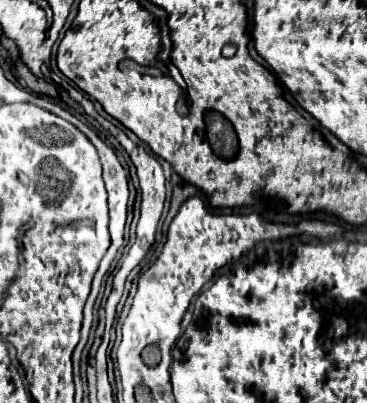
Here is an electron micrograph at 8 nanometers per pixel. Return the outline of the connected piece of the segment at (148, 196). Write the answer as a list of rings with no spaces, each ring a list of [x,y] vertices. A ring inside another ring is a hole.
[[[57,82],[59,86],[63,86],[67,92],[69,92],[69,96],[75,100],[75,102],[79,102],[81,106],[83,106],[83,110],[89,114],[89,116],[93,116],[109,134],[113,134],[117,140],[119,140],[119,144],[127,150],[127,154],[131,156],[131,160],[133,160],[133,164],[135,164],[135,168],[137,168],[137,174],[139,174],[139,184],[141,184],[141,218],[139,218],[139,224],[137,224],[137,240],[135,240],[135,244],[131,246],[131,250],[129,250],[129,254],[125,256],[125,260],[123,260],[123,264],[121,264],[121,268],[119,268],[119,272],[115,274],[115,280],[113,280],[113,292],[111,292],[111,296],[109,296],[109,300],[107,300],[107,306],[105,306],[105,312],[107,312],[107,320],[111,322],[113,318],[115,318],[115,308],[117,308],[117,302],[119,302],[119,298],[121,298],[121,294],[123,294],[123,286],[125,286],[125,280],[127,280],[127,276],[129,276],[129,272],[145,258],[145,254],[149,252],[149,248],[151,248],[151,244],[155,242],[155,232],[157,232],[157,224],[159,224],[159,218],[163,213],[164,203],[165,203],[165,176],[163,172],[162,165],[157,162],[157,158],[153,158],[151,154],[147,154],[143,148],[139,148],[137,144],[133,144],[129,138],[127,138],[127,134],[125,132],[121,132],[117,126],[113,126],[109,120],[105,120],[105,118],[101,118],[97,112],[95,112],[95,108],[93,108],[93,102],[81,92],[81,90],[77,90],[75,86],[71,86],[69,82]]]

